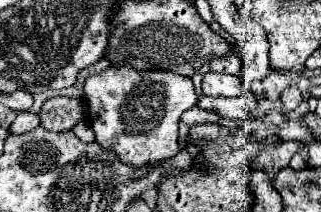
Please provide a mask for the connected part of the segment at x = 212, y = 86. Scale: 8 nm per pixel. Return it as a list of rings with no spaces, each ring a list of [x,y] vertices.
[[[209,72],[203,78],[205,96],[243,96],[245,92],[247,92],[247,88],[239,82],[237,76]]]

